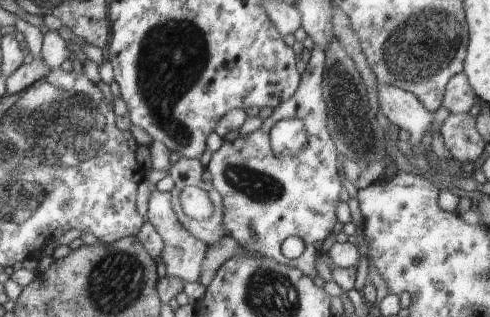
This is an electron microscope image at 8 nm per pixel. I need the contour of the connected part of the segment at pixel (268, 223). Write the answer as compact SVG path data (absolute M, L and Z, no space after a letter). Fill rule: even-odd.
M312 46L311 47L312 55L309 60L309 63L306 64L305 71L301 74L301 84L297 89L297 94L293 93L293 98L288 98L287 101L283 101L279 108L274 108L271 116L267 119L262 121L261 127L258 128L256 131L249 133L245 136L239 136L237 139L230 141L223 141L221 147L217 151L213 151L211 160L209 164L206 166L207 170L212 174L212 183L215 187L215 190L219 192L222 196L222 203L224 206L224 215L223 215L223 226L225 227L226 234L232 236L239 242L241 246L243 246L247 251L255 251L259 252L263 258L269 258L276 260L278 263L287 265L288 267L293 267L299 270L304 271L309 278L313 278L315 274L317 274L317 258L319 258L319 254L321 254L321 250L317 250L317 242L321 244L321 242L325 242L327 236L333 232L333 226L337 224L337 216L335 216L335 206L337 206L337 200L339 200L339 190L341 190L342 182L339 180L339 166L337 166L337 147L336 143L333 142L332 135L328 129L328 108L326 102L323 98L322 93L322 82L325 72L325 65L326 65L326 52L319 47ZM283 118L294 118L294 119L301 119L304 124L306 125L306 129L308 130L308 143L306 144L305 152L299 152L296 155L287 155L284 157L283 155L277 155L275 151L272 149L271 143L271 130L272 126L276 124L276 122L282 121ZM289 236L299 236L301 240L303 240L305 244L304 252L298 257L289 260L287 257L283 255L281 252L281 244L286 238Z

